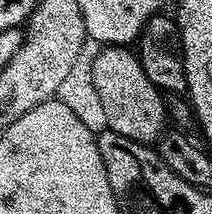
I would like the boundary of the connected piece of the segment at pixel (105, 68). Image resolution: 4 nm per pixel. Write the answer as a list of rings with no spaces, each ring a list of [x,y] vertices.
[[[108,45],[98,50],[100,53],[91,61],[91,85],[95,88],[95,97],[103,108],[106,128],[117,135],[125,135],[125,139],[133,139],[144,143],[158,142],[164,132],[169,118],[164,94],[153,83],[149,83],[149,75],[145,75],[145,67],[141,67],[138,56],[130,48],[122,45]]]

